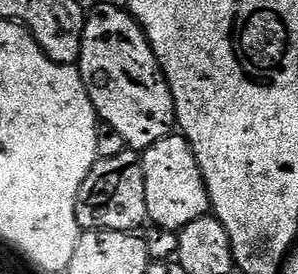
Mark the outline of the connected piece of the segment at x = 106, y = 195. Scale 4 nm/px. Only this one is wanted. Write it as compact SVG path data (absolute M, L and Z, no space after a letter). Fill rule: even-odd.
M127 150L120 157L99 159L76 197L76 221L82 231L137 232L147 222L144 169L139 152Z

